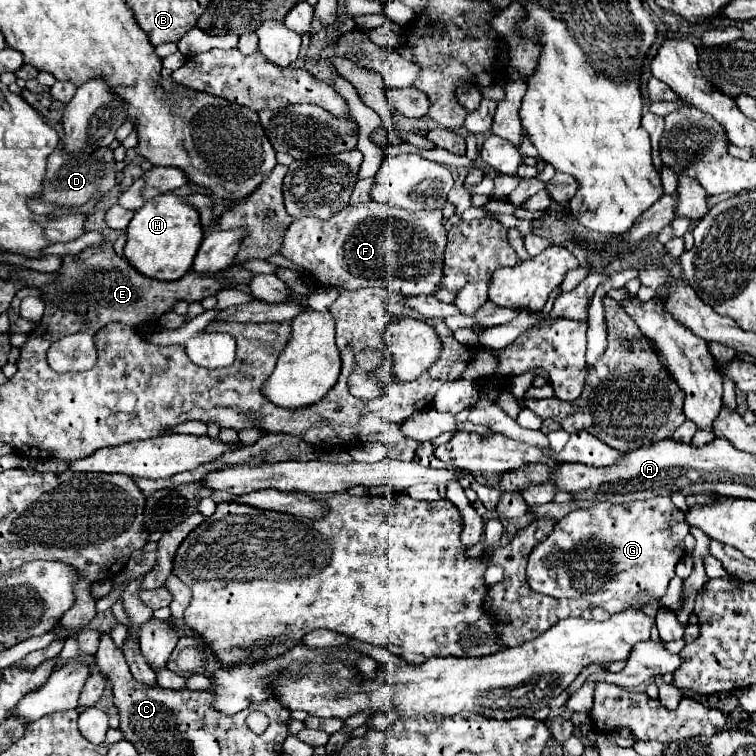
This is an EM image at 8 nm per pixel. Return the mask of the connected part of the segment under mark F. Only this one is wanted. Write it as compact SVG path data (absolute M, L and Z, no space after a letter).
M368 201L362 205L348 205L330 219L302 217L290 223L284 233L280 255L292 261L302 273L308 273L320 287L360 289L386 287L402 295L434 295L440 289L442 263L446 247L446 229L442 225L442 211L406 211L394 205Z

